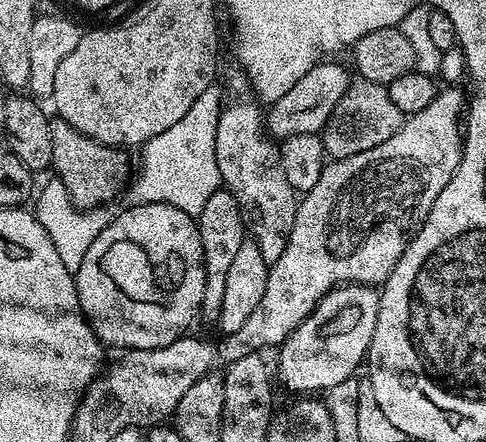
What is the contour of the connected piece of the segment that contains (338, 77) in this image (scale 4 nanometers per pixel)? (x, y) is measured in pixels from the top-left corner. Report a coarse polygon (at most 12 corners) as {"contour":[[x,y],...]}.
{"contour":[[334,60],[312,67],[269,103],[275,139],[326,127],[352,74]]}

